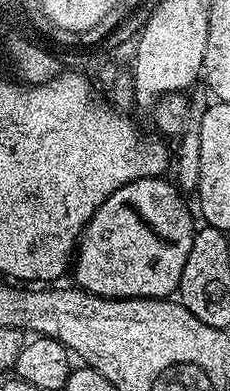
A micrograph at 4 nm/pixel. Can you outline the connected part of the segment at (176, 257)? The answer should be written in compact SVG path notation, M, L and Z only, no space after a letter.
M163 177L137 179L113 191L113 195L109 195L109 199L95 209L95 214L79 236L73 258L74 284L86 293L102 297L170 298L179 288L181 271L185 271L185 259L189 259L189 247L193 247L197 228L196 218L193 213L191 218L183 198L184 194Z

